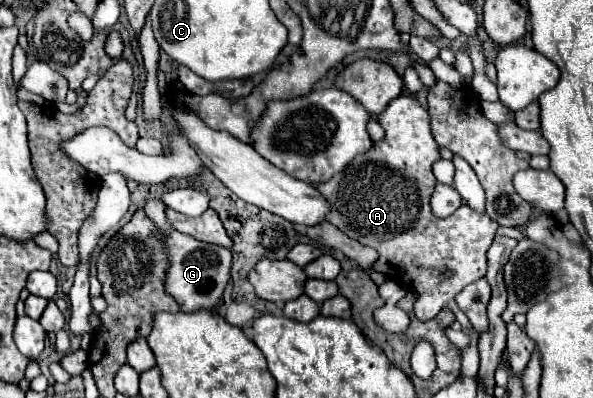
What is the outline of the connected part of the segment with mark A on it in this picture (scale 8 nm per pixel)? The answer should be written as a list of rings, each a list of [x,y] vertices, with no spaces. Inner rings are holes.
[[[399,95],[397,99],[393,99],[385,107],[385,111],[379,117],[381,117],[381,127],[385,129],[385,137],[381,141],[373,143],[373,149],[359,153],[341,173],[335,173],[335,177],[325,181],[325,185],[317,185],[319,193],[329,201],[327,221],[333,223],[337,229],[341,229],[347,237],[357,239],[361,245],[377,249],[379,261],[375,261],[371,269],[387,275],[389,279],[403,283],[405,287],[409,287],[417,293],[415,317],[419,321],[433,319],[445,307],[455,313],[463,331],[471,335],[471,347],[463,349],[463,369],[461,371],[465,377],[477,377],[477,369],[479,369],[477,339],[479,339],[479,333],[475,329],[471,329],[469,319],[457,307],[455,295],[465,285],[485,277],[485,273],[487,273],[485,253],[487,253],[489,245],[493,243],[499,225],[493,219],[489,219],[487,213],[477,213],[477,211],[469,209],[467,205],[457,209],[447,219],[433,217],[431,193],[433,193],[437,179],[435,179],[431,167],[437,159],[441,159],[441,155],[439,155],[439,145],[435,143],[435,139],[431,135],[429,115],[413,95]],[[445,269],[453,271],[453,277],[445,279],[443,277]]]

